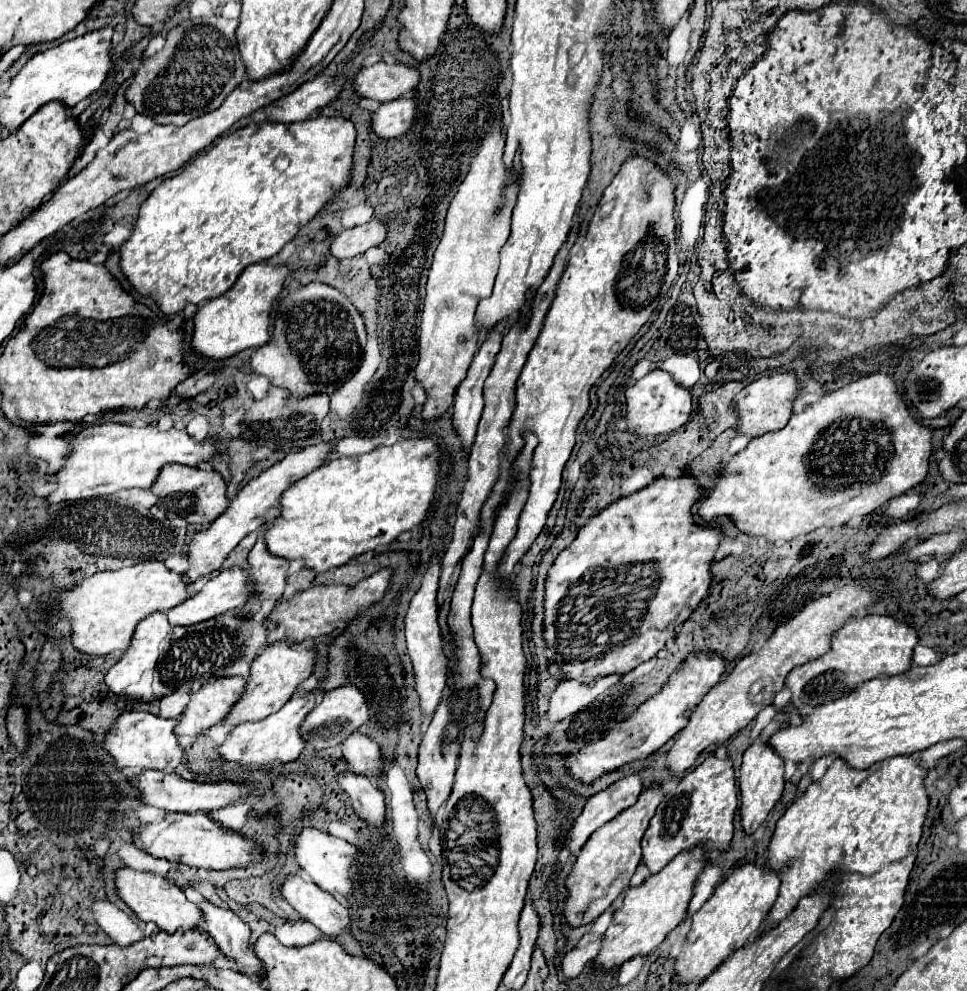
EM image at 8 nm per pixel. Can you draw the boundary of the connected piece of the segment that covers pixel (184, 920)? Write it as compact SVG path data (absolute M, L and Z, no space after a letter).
M125 867L125 869L117 871L117 891L119 891L119 897L137 913L137 917L141 921L153 921L163 931L169 931L169 933L175 933L179 929L187 931L187 929L199 927L199 923L203 923L201 909L195 903L191 903L185 897L183 889L169 879Z

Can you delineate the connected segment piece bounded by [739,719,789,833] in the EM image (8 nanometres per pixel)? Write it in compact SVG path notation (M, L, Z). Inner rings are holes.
M773 721L769 723L761 735L753 741L753 745L743 753L743 765L739 771L739 789L741 789L741 823L745 833L757 831L757 827L765 821L767 813L773 809L773 805L781 799L783 793L783 773L785 773L785 761L777 755L777 751L769 745L769 737L775 731L781 731L781 727L787 727L789 721Z

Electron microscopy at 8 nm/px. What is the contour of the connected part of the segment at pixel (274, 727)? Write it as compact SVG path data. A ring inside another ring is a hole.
M317 685L311 691L305 691L303 695L293 695L277 713L261 721L249 721L249 723L237 725L233 729L231 739L219 747L219 755L225 761L235 761L239 765L269 765L273 761L281 761L281 763L295 761L305 747L305 741L299 733L301 723L313 711L313 707L321 701L321 697L323 697L323 687Z

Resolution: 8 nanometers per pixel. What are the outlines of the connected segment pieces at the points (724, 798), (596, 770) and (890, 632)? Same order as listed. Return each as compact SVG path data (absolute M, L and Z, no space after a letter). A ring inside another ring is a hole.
M709 753L701 765L677 783L677 787L663 795L663 801L641 841L643 861L651 873L661 871L677 853L691 849L697 843L711 841L713 845L707 847L709 853L725 851L729 847L733 837L733 817L737 811L737 785L733 773L733 759L729 755L717 759L715 753Z
M697 653L697 655L689 655L689 659L685 661L687 665L677 671L675 675L671 675L669 683L649 701L645 701L635 713L633 717L629 717L625 723L613 727L603 739L599 739L597 743L589 743L579 751L573 751L567 761L565 767L579 779L579 781L593 781L599 775L613 771L625 763L631 763L635 759L645 759L647 755L651 755L653 751L661 749L675 733L681 731L681 727L685 727L689 723L689 717L693 713L693 709L697 707L697 703L703 699L703 695L719 683L719 675L725 671L725 661L717 655L717 653Z
M865 615L849 621L831 643L831 649L799 667L787 675L787 685L793 691L791 703L797 709L819 707L849 695L861 683L881 677L897 675L911 667L913 647L917 645L917 631L903 621L893 619L891 615Z

